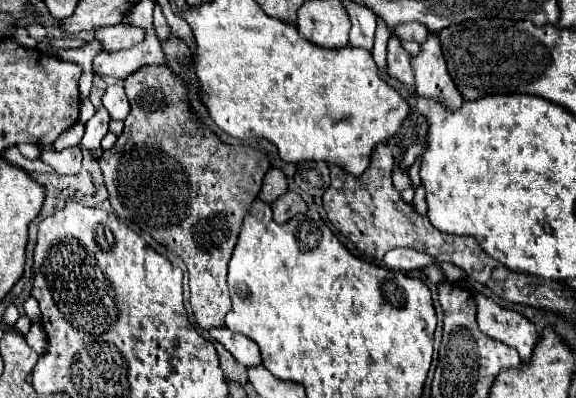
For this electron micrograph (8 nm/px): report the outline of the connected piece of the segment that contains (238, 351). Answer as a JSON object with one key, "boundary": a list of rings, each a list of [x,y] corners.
{"boundary":[[[212,327],[208,333],[214,341],[220,341],[234,355],[234,359],[238,363],[242,363],[242,365],[260,365],[262,363],[262,359],[258,357],[258,345],[254,345],[254,341],[250,341],[250,337],[232,333],[226,327],[220,327],[220,329]]]}

